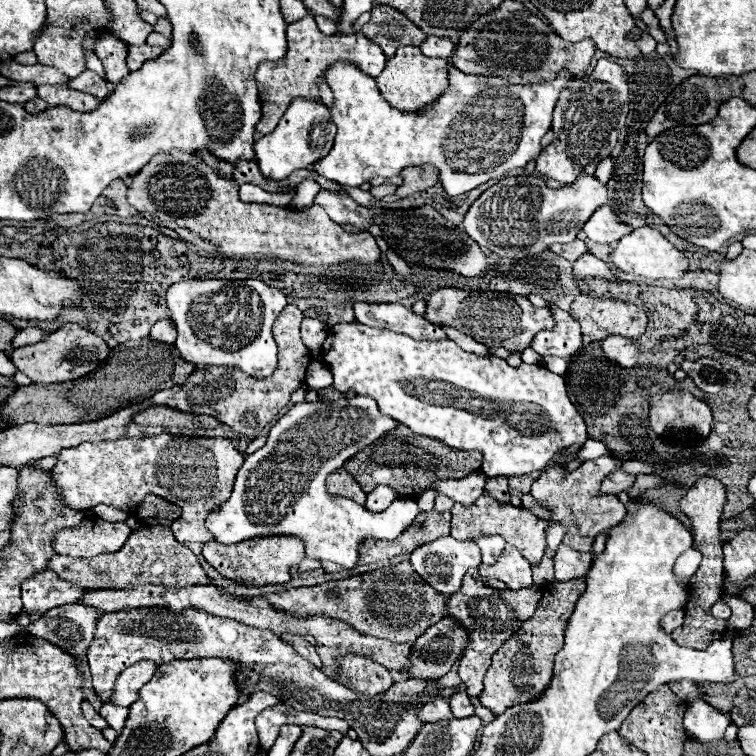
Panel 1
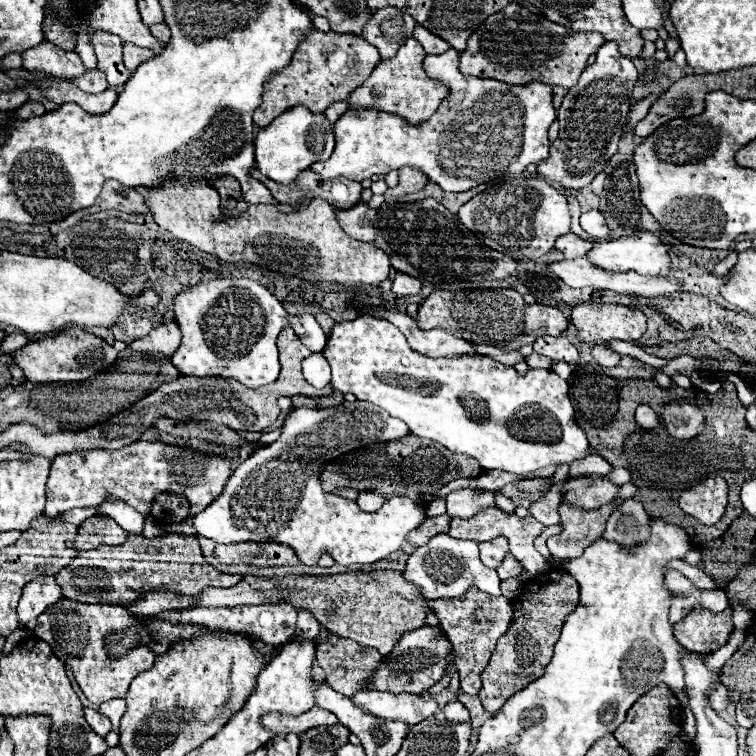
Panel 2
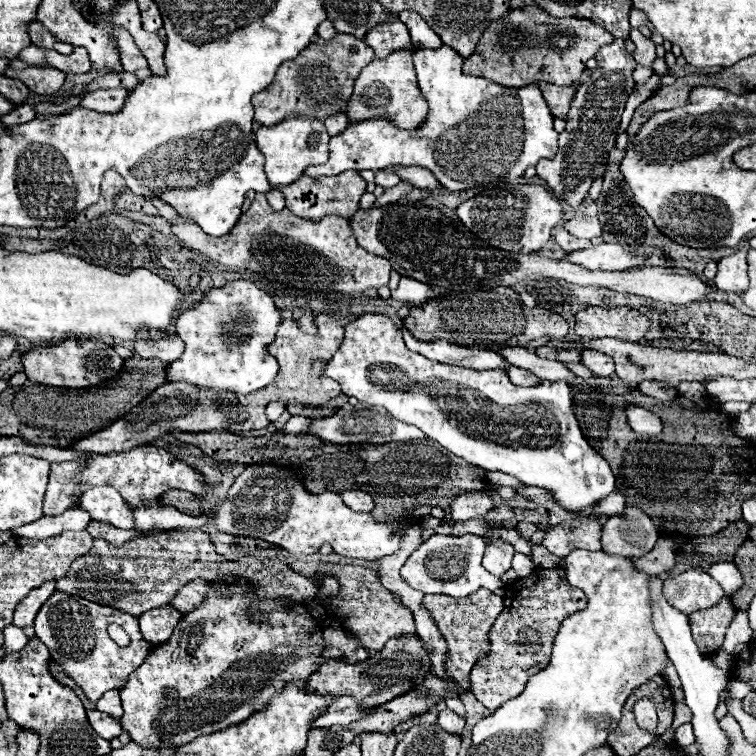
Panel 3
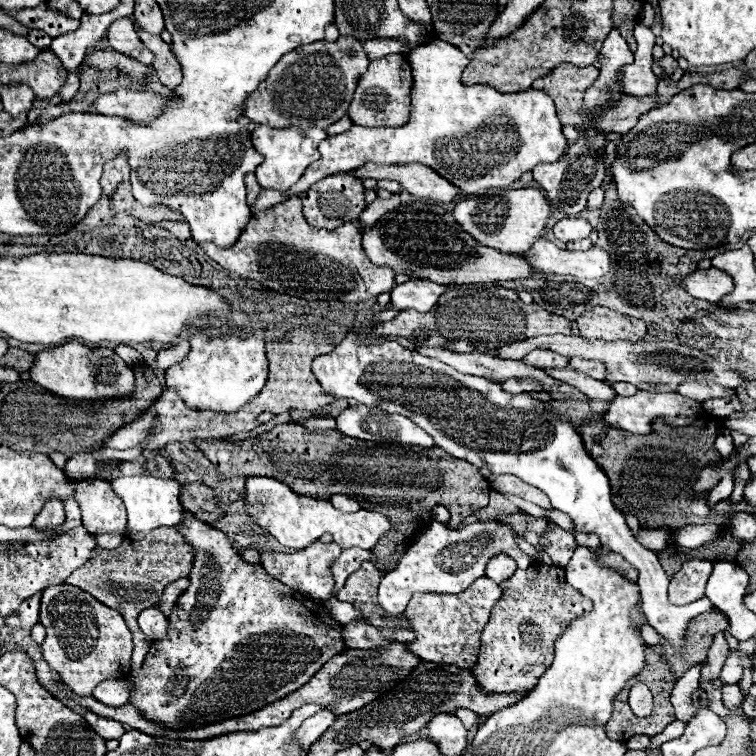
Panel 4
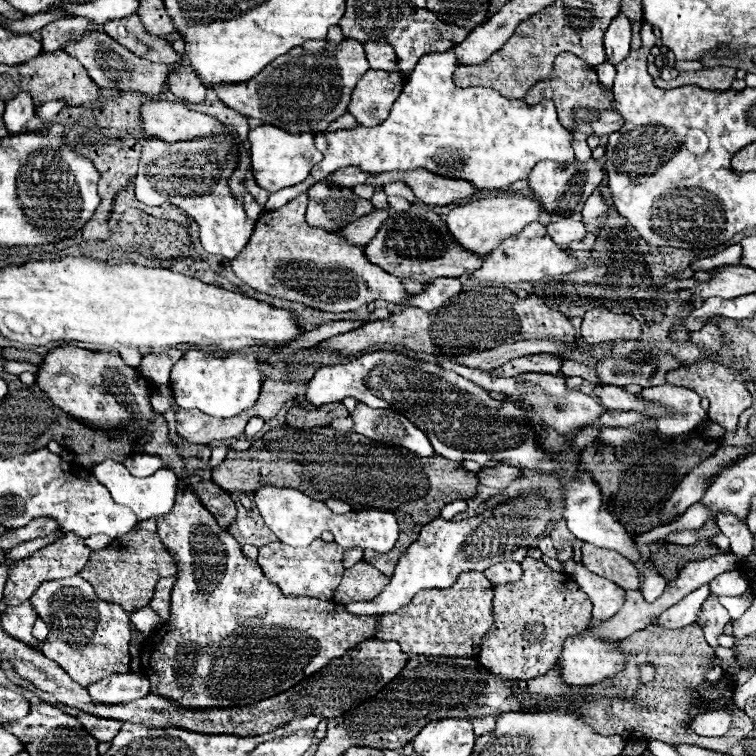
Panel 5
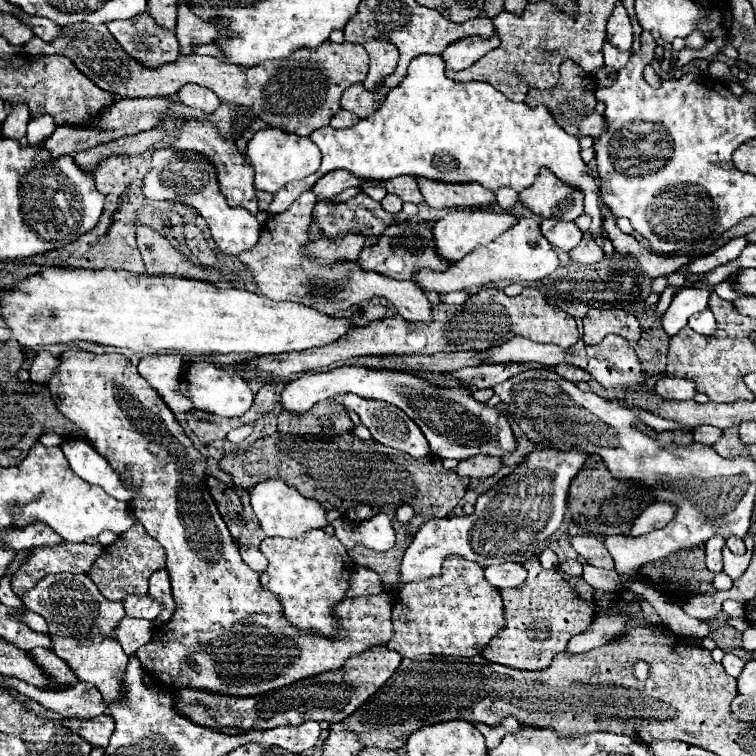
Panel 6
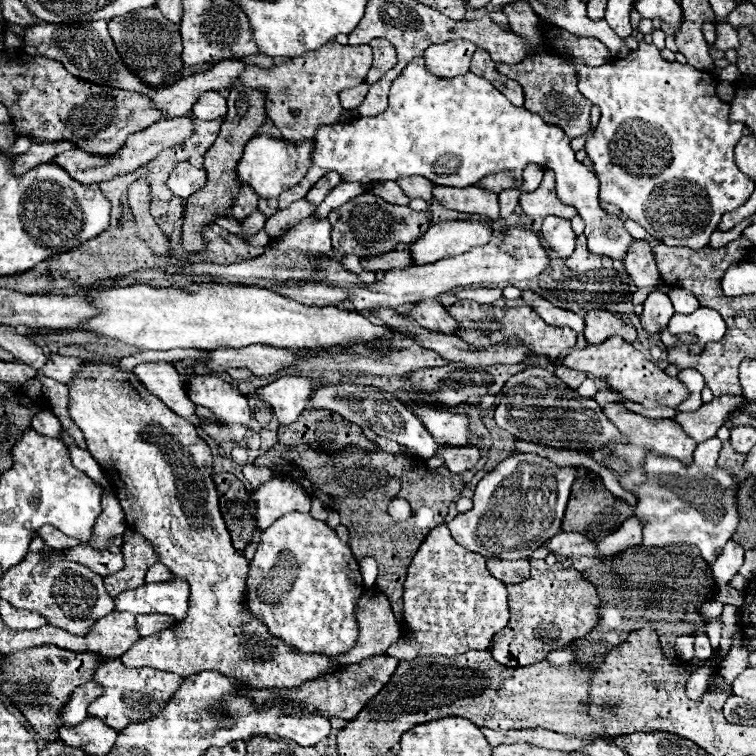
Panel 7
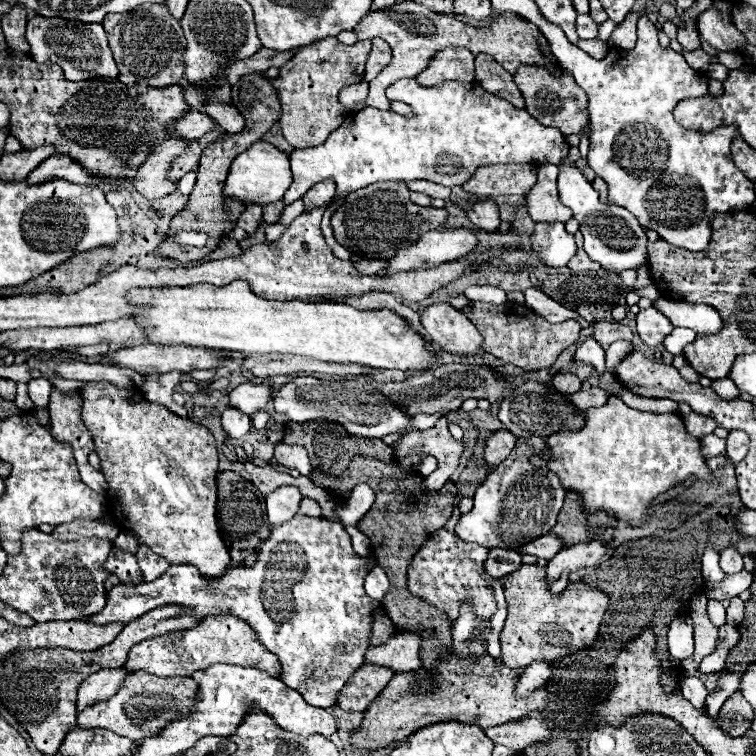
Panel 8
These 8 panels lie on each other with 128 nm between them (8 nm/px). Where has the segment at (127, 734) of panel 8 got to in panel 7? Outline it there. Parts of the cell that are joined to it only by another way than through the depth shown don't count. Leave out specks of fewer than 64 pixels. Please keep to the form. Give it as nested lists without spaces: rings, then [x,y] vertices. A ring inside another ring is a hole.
[[[118,658],[102,662],[96,668],[94,680],[100,682],[106,688],[106,692],[90,704],[88,716],[102,720],[106,726],[110,726],[118,732],[122,732],[122,728],[126,728],[130,724],[140,724],[140,722],[154,718],[156,714],[160,714],[160,710],[172,700],[172,696],[178,692],[178,688],[184,682],[184,678],[178,674],[160,672],[154,668],[138,668],[138,670],[126,668],[126,666],[122,666],[122,662]]]

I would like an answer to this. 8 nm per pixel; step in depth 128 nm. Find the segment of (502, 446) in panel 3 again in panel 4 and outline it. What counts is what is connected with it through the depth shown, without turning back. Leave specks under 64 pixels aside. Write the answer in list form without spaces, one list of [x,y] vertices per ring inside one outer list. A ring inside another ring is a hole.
[[[350,332],[328,356],[320,356],[312,362],[312,370],[326,394],[332,394],[334,398],[354,398],[356,402],[362,402],[366,406],[378,406],[390,414],[402,414],[410,418],[414,424],[418,424],[422,430],[426,430],[438,448],[442,448],[446,454],[466,460],[478,468],[488,468],[492,474],[514,474],[520,476],[524,482],[540,488],[544,494],[548,494],[552,506],[556,510],[562,510],[570,516],[576,532],[596,534],[600,538],[600,544],[606,546],[610,552],[622,554],[638,572],[638,588],[640,588],[640,606],[644,614],[648,616],[648,624],[658,630],[658,634],[666,636],[670,644],[680,646],[682,636],[686,634],[688,620],[702,614],[716,610],[716,606],[704,596],[688,606],[672,606],[668,602],[668,576],[664,568],[658,562],[658,556],[652,550],[646,550],[638,540],[632,536],[626,518],[614,508],[610,500],[610,484],[606,474],[602,474],[602,468],[586,454],[582,448],[580,434],[572,428],[568,420],[562,416],[546,416],[548,402],[540,402],[530,398],[526,392],[522,394],[506,394],[500,384],[490,382],[486,378],[460,374],[454,368],[434,360],[426,358],[422,354],[416,354],[398,342],[392,340],[380,340],[370,342],[362,340],[362,334]]]

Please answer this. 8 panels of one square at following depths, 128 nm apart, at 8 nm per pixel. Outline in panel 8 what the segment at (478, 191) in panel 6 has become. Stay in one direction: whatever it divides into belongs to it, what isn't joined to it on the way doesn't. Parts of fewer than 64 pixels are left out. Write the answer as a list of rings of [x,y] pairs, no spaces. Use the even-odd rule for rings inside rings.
[[[484,200],[484,202],[474,202],[474,206],[470,206],[466,210],[468,218],[472,220],[474,226],[478,226],[484,232],[496,232],[500,226],[500,216],[498,216],[498,206],[492,200]]]

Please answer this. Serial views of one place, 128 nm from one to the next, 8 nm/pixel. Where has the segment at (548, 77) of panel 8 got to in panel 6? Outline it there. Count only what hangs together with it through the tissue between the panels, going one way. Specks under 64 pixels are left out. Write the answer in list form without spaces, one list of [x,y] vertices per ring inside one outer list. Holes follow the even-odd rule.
[[[566,60],[560,64],[560,78],[558,78],[556,86],[552,86],[550,90],[530,88],[524,102],[528,106],[544,104],[550,110],[550,114],[554,116],[556,124],[562,126],[572,136],[600,136],[606,130],[606,122],[604,122],[604,116],[594,110],[596,100],[594,100],[594,94],[588,92],[592,88],[592,84],[588,80],[594,80],[594,76],[584,72],[582,68],[578,68],[578,64],[574,64],[572,60]]]

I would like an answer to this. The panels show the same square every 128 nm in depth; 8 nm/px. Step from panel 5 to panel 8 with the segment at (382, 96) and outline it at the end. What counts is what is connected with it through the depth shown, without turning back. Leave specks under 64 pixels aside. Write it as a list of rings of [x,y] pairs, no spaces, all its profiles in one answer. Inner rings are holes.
[[[364,80],[364,82],[360,82],[360,84],[346,86],[346,88],[340,92],[338,100],[340,100],[340,104],[342,104],[344,108],[354,110],[360,102],[366,100],[366,96],[368,96],[368,82]]]

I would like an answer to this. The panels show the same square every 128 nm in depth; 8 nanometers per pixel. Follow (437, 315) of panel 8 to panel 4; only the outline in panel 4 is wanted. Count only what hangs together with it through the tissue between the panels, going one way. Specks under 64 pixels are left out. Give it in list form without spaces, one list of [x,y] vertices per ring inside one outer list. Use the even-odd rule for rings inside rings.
[[[294,196],[278,206],[262,212],[252,212],[248,226],[232,248],[218,248],[214,244],[200,244],[200,248],[218,262],[224,270],[240,278],[262,282],[262,286],[304,298],[304,300],[338,300],[344,304],[358,304],[394,288],[394,272],[372,264],[360,244],[358,224],[342,224],[334,232],[312,228],[306,224],[300,208],[300,198]]]

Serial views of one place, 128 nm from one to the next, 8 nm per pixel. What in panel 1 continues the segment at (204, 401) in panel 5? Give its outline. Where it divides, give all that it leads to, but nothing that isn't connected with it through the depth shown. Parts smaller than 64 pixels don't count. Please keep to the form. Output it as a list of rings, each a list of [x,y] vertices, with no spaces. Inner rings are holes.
[[[186,280],[172,284],[168,288],[166,298],[168,308],[172,312],[172,320],[178,330],[178,340],[174,342],[174,346],[178,348],[182,360],[194,364],[196,368],[240,368],[242,372],[258,380],[272,376],[276,368],[272,324],[278,318],[278,314],[286,308],[286,296],[280,290],[266,286],[262,280]],[[304,318],[300,332],[302,332],[302,340],[304,340],[306,348],[310,348],[310,354],[318,356],[322,344],[326,340],[326,334],[328,334],[328,324],[324,324],[322,320],[316,320],[316,318]]]

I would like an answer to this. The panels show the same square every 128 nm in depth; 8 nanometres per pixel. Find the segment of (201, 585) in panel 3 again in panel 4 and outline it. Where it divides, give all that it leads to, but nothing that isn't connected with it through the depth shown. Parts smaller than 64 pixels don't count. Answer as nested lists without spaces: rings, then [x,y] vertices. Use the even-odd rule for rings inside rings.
[[[180,578],[180,580],[176,580],[176,582],[170,582],[170,584],[164,588],[164,592],[162,592],[160,602],[156,604],[156,608],[158,608],[164,616],[170,616],[174,604],[176,604],[176,600],[178,600],[178,596],[184,592],[184,588],[188,588],[188,584],[190,584],[188,578]]]

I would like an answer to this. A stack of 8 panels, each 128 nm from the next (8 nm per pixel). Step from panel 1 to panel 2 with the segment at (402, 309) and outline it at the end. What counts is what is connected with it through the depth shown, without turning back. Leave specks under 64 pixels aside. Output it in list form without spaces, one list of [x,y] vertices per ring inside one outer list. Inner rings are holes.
[[[368,308],[368,310],[362,310],[362,314],[372,314],[372,316],[378,316],[378,318],[384,318],[384,320],[390,320],[394,326],[398,326],[410,348],[424,354],[424,356],[430,356],[430,358],[456,358],[456,356],[464,356],[464,354],[476,354],[474,346],[468,342],[468,340],[462,340],[462,338],[456,338],[456,336],[450,336],[448,332],[442,332],[438,328],[430,330],[430,332],[422,332],[416,324],[414,318],[410,318],[408,314],[400,314],[400,312],[390,312],[390,310],[384,310],[384,308]]]

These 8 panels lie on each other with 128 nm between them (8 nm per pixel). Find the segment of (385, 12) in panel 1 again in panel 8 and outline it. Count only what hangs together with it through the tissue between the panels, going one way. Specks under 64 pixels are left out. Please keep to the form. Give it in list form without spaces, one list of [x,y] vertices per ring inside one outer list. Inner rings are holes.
[[[374,38],[374,44],[372,44],[372,50],[368,54],[368,60],[366,60],[366,72],[364,72],[364,80],[374,80],[374,76],[378,76],[378,72],[388,66],[392,60],[392,52],[390,52],[390,46],[384,42],[384,40],[376,40]]]

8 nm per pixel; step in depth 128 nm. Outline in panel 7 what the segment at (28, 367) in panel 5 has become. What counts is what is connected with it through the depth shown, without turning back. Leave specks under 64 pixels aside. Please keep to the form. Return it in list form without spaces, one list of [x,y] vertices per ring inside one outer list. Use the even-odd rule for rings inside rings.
[[[48,354],[48,362],[42,370],[38,370],[38,374],[44,374],[44,376],[50,376],[58,382],[70,384],[74,374],[78,374],[82,368],[84,368],[84,360],[80,360],[80,358]]]

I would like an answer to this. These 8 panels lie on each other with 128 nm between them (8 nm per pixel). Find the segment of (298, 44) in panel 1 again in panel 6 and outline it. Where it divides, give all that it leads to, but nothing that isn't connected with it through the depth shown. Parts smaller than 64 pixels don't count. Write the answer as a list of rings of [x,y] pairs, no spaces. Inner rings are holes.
[[[78,22],[60,28],[60,34],[52,42],[44,42],[34,36],[24,44],[24,52],[30,56],[38,54],[60,54],[72,60],[72,64],[88,76],[96,86],[106,92],[114,92],[120,98],[156,98],[178,92],[184,84],[200,84],[214,90],[222,100],[250,108],[254,116],[280,128],[282,132],[296,136],[310,136],[314,130],[330,124],[330,118],[340,110],[342,92],[358,84],[368,74],[368,54],[362,44],[336,44],[324,42],[318,48],[302,48],[290,58],[272,60],[258,66],[242,68],[236,64],[218,62],[212,56],[180,56],[172,64],[148,70],[142,68],[134,58],[126,56],[122,46],[108,32],[106,24]]]

